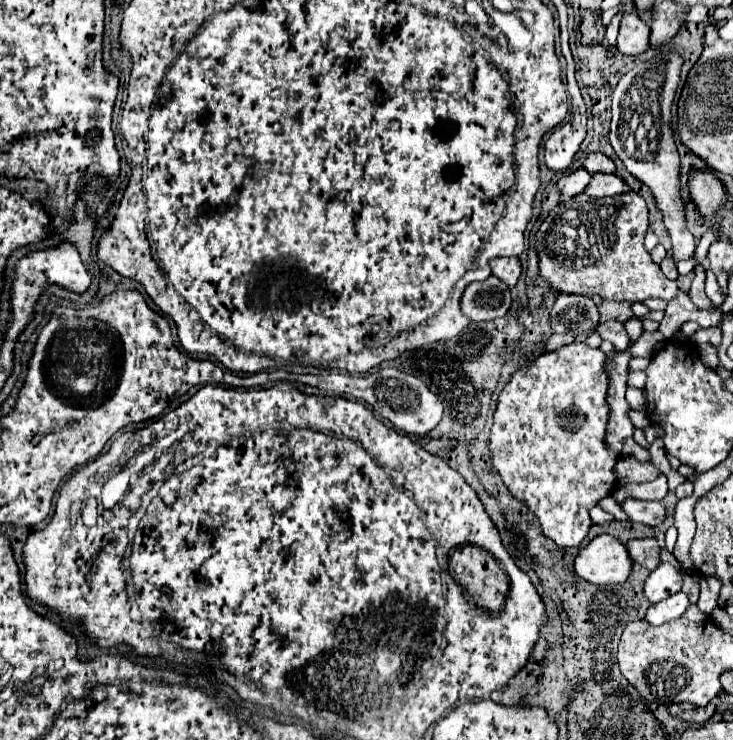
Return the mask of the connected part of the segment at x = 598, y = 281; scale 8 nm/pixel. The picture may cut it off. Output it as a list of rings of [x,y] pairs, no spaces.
[[[636,192],[608,200],[596,200],[588,194],[574,196],[568,202],[560,202],[536,234],[540,274],[550,286],[566,294],[584,294],[588,298],[598,294],[616,302],[644,302],[654,296],[672,300],[678,294],[678,286],[662,274],[644,248],[646,230],[648,208]]]

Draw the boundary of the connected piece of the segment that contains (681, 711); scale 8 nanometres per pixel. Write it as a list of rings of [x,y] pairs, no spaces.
[[[710,702],[708,706],[694,706],[694,704],[672,704],[670,714],[676,718],[682,718],[686,722],[708,722],[716,712],[716,702]]]

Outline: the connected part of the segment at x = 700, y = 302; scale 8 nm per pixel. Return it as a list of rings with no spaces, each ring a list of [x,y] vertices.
[[[696,268],[696,278],[690,288],[690,298],[698,308],[712,308],[714,304],[704,294],[704,268]]]

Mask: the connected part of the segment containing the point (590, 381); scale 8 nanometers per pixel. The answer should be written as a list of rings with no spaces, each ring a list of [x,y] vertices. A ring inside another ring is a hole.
[[[572,342],[554,352],[546,352],[530,366],[520,368],[498,398],[494,424],[490,430],[490,452],[494,458],[494,468],[502,476],[508,490],[538,516],[542,532],[560,548],[580,546],[592,526],[588,516],[590,508],[596,506],[602,498],[610,496],[616,488],[614,464],[620,456],[610,450],[604,440],[608,424],[608,384],[610,376],[606,372],[606,354],[600,348]],[[600,414],[606,416],[606,422],[602,422]]]

